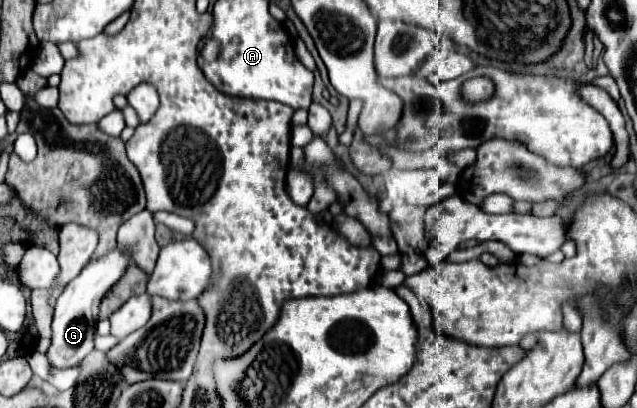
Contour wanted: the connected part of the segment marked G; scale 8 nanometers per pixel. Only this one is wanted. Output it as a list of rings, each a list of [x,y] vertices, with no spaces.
[[[114,248],[110,254],[106,254],[100,260],[90,262],[62,292],[62,298],[56,302],[54,322],[52,322],[52,342],[46,352],[46,358],[50,366],[58,370],[74,368],[86,358],[94,348],[94,334],[96,334],[96,322],[98,322],[98,306],[104,294],[122,278],[124,270],[128,266],[128,256],[122,254],[118,248]]]

